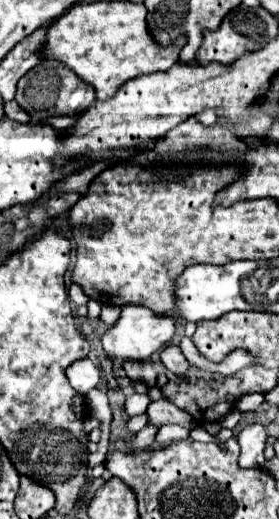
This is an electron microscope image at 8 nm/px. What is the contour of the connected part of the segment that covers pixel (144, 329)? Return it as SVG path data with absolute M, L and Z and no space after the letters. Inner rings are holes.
M123 306L121 316L115 326L111 326L103 336L103 348L109 358L119 360L145 360L161 346L165 346L175 334L175 318L169 314L155 314L145 306Z

